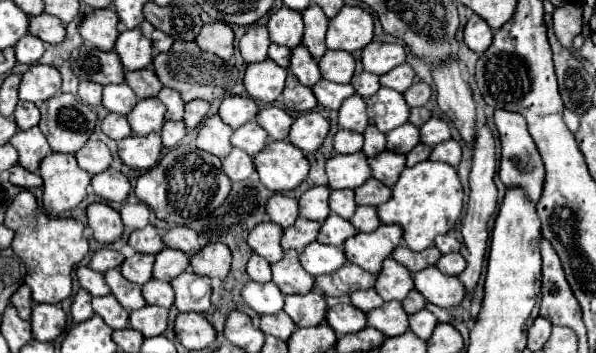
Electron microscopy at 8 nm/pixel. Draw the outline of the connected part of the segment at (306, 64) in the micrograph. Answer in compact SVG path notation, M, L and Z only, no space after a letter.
M299 45L299 47L293 49L293 55L291 55L291 71L307 87L313 87L315 83L321 81L319 65L317 65L317 61L311 57L311 53L303 45Z

